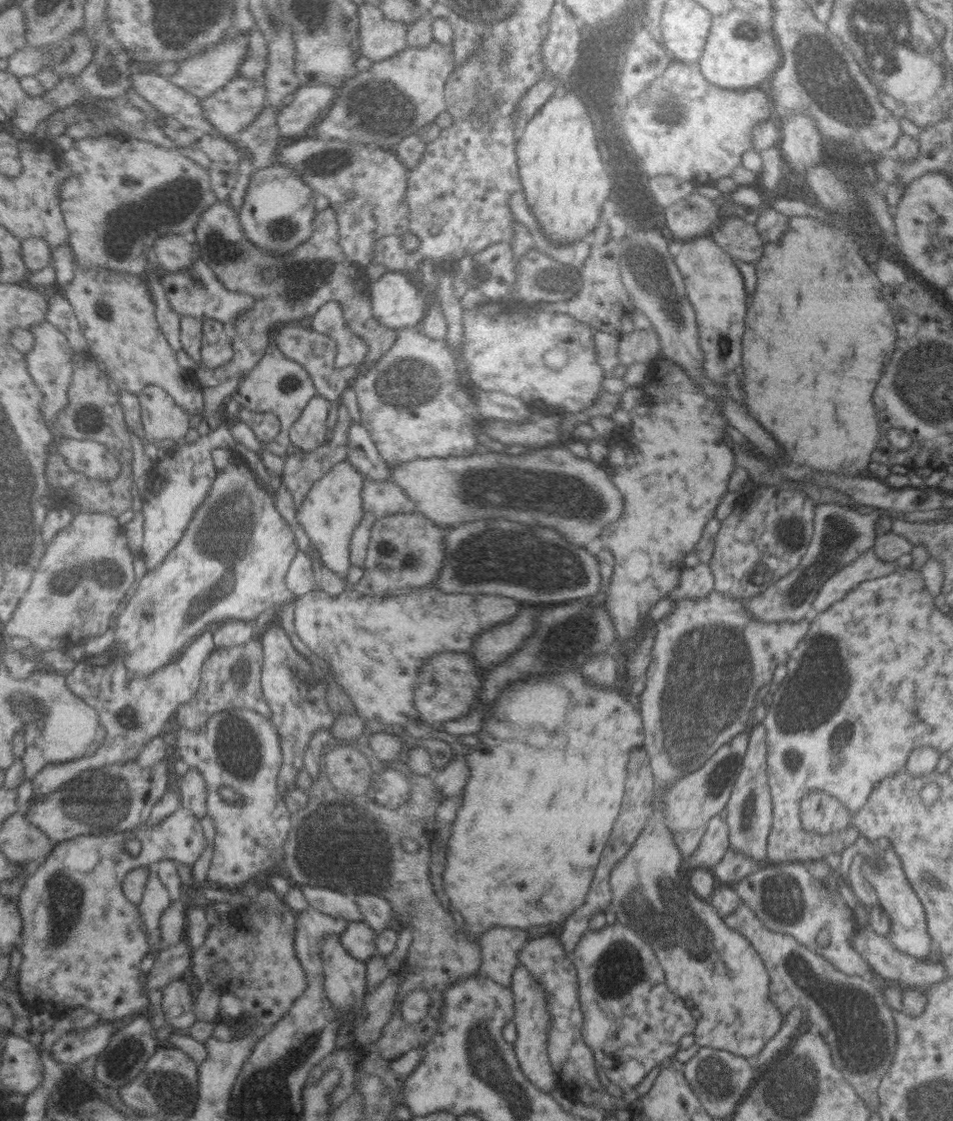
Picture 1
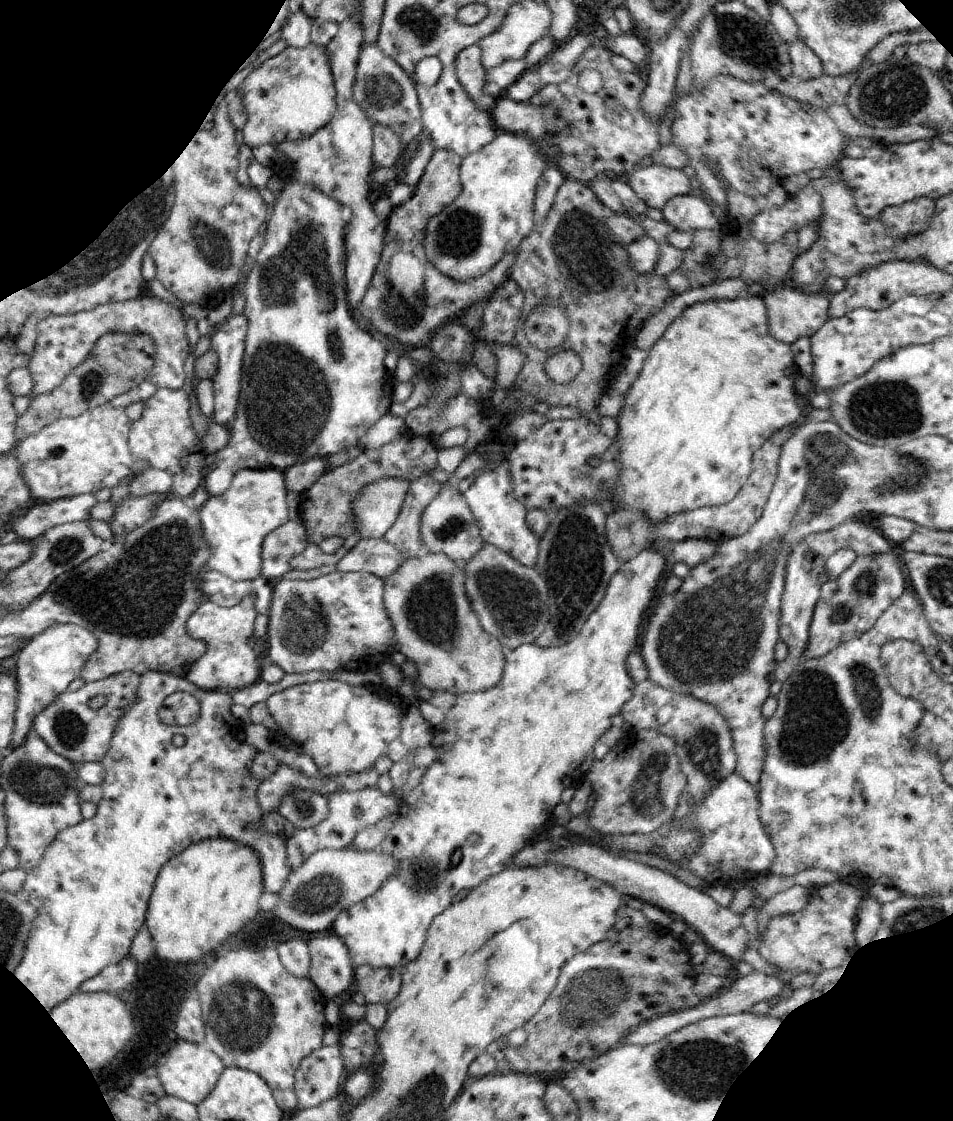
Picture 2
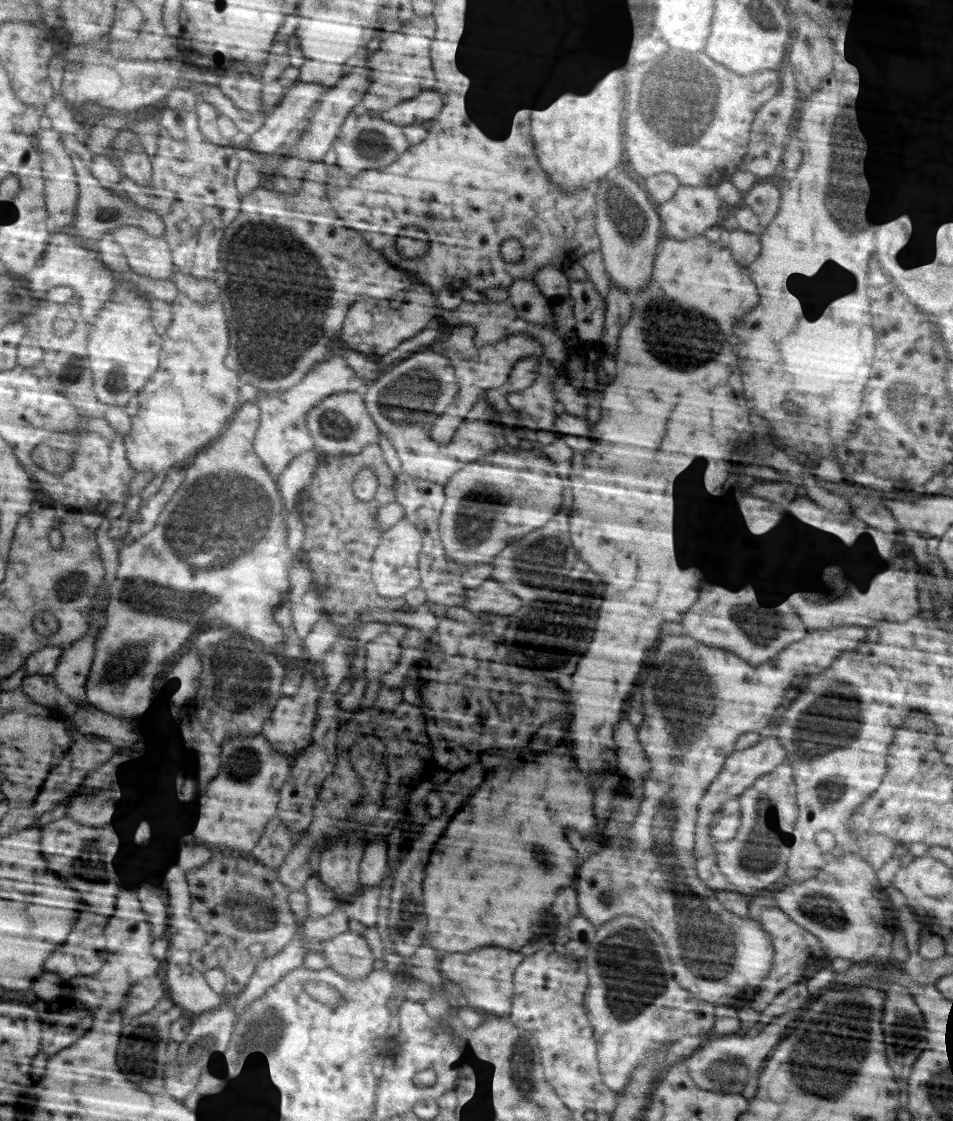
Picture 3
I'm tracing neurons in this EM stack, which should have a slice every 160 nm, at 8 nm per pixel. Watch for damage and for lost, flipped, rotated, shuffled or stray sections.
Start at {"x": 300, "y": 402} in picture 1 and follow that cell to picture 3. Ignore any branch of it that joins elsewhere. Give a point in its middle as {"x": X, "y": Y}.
{"x": 283, "y": 433}

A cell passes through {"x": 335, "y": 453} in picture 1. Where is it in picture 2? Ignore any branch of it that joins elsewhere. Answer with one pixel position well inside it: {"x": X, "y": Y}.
{"x": 327, "y": 512}

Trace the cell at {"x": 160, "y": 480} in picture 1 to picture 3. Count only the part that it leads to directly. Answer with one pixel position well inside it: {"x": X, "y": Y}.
{"x": 152, "y": 508}

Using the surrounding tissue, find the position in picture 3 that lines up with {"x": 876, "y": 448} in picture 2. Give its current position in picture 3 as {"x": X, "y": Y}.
{"x": 650, "y": 937}

